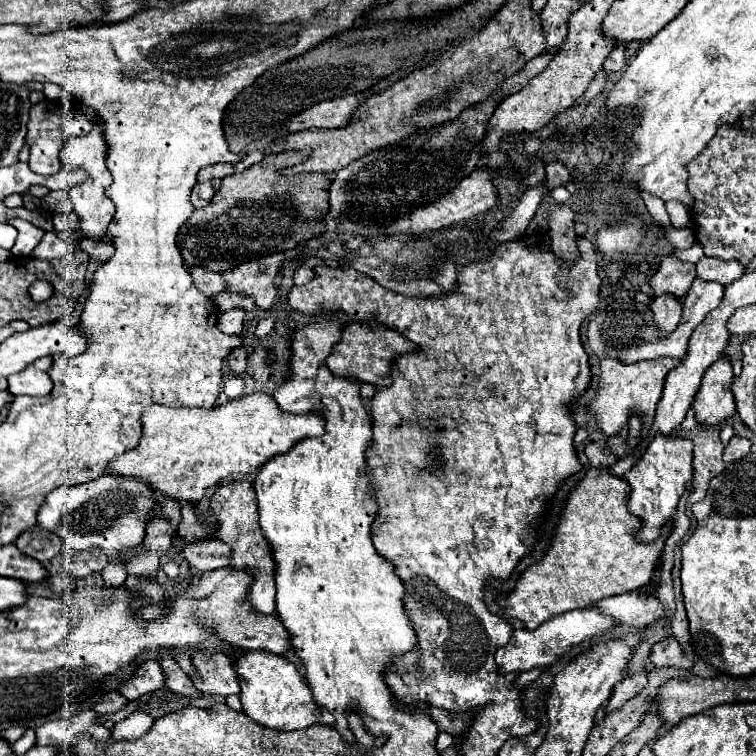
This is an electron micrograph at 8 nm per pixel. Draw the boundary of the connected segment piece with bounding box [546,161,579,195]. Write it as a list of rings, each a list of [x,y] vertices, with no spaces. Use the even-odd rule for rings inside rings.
[[[550,161],[550,163],[546,165],[546,185],[548,185],[550,189],[554,189],[554,187],[558,187],[558,185],[566,185],[566,188],[572,195],[579,195],[576,184],[571,183],[569,179],[570,173],[568,173],[568,169],[564,167],[562,161]]]

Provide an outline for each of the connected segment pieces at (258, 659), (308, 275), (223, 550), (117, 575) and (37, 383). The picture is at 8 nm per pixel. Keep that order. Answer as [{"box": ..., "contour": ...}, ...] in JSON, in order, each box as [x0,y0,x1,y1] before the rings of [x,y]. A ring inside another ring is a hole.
[{"box":[236,651,320,731],"contour":[[[268,651],[242,653],[236,657],[236,663],[240,663],[242,709],[251,719],[279,731],[305,729],[320,719],[320,707],[312,701],[308,685],[294,663]]]},{"box":[293,266,314,286],"contour":[[[301,266],[293,276],[294,284],[297,286],[304,285],[312,280],[314,277],[314,270]]]},{"box":[178,539,230,571],"contour":[[[200,539],[200,541],[188,543],[178,553],[182,559],[186,559],[198,571],[226,567],[228,555],[230,555],[228,547],[224,543],[220,543],[218,539]]]},{"box":[102,563,128,587],"contour":[[[108,563],[102,569],[102,577],[104,577],[104,585],[108,587],[118,587],[126,581],[128,573],[126,573],[126,565],[124,563]]]},{"box":[8,357,52,395],"contour":[[[40,357],[24,371],[8,377],[8,391],[12,395],[48,395],[52,391],[52,381],[48,377],[48,369],[52,365],[52,357]]]}]

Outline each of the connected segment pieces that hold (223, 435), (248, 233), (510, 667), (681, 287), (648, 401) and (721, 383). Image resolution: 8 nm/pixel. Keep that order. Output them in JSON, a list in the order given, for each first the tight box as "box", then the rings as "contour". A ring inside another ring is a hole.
[{"box":[108,393,324,503],"contour":[[[252,393],[214,409],[184,407],[172,409],[152,405],[142,415],[144,435],[140,445],[108,465],[108,473],[138,477],[156,491],[180,501],[198,503],[204,491],[228,475],[248,475],[258,471],[268,459],[284,455],[294,443],[306,437],[324,435],[322,415],[288,413],[266,393]]]},{"box":[178,147,352,273],"contour":[[[310,147],[268,153],[260,163],[254,163],[246,171],[224,177],[222,187],[212,201],[206,207],[196,209],[178,231],[178,245],[184,263],[188,267],[200,265],[220,273],[260,255],[292,251],[300,243],[312,259],[316,257],[320,261],[338,261],[352,253],[340,241],[332,243],[324,239],[324,217],[330,209],[328,191],[332,179],[326,173],[282,175],[282,169],[304,163],[310,155]]]},{"box":[496,609,616,675],"contour":[[[580,609],[580,611],[568,611],[564,615],[556,615],[548,621],[544,621],[538,629],[518,629],[518,641],[514,637],[510,637],[510,641],[504,647],[496,649],[496,665],[498,665],[498,673],[508,675],[508,673],[522,673],[522,671],[530,671],[530,669],[540,669],[546,665],[552,665],[554,661],[558,661],[570,647],[578,645],[584,639],[590,639],[594,635],[600,635],[604,631],[608,631],[610,627],[614,627],[616,623],[612,623],[612,619],[600,615],[600,611],[594,609]]]},{"box":[650,255,696,297],"contour":[[[666,255],[658,271],[652,275],[650,285],[654,287],[654,297],[664,295],[664,293],[684,297],[694,279],[696,279],[694,263],[684,263],[676,255]]]},{"box":[586,357,680,437],"contour":[[[660,357],[652,361],[638,361],[632,365],[624,365],[616,359],[602,359],[600,361],[600,385],[596,397],[586,405],[586,417],[596,423],[596,431],[600,431],[604,437],[616,437],[624,425],[628,425],[630,415],[636,413],[646,427],[650,427],[654,413],[656,413],[656,403],[662,395],[664,387],[664,377],[666,373],[676,367],[680,361],[670,359],[670,357]]]},{"box":[692,359,734,427],"contour":[[[718,359],[704,375],[702,385],[696,393],[692,409],[696,413],[696,421],[704,427],[722,427],[734,413],[734,395],[730,391],[734,373],[730,359]]]}]

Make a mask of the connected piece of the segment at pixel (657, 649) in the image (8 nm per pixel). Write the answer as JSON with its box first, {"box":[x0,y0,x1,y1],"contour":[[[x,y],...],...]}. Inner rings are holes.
{"box":[650,637,694,669],"contour":[[[666,637],[654,643],[650,651],[650,661],[654,667],[676,667],[676,669],[690,669],[694,663],[682,653],[678,641],[674,637]]]}

